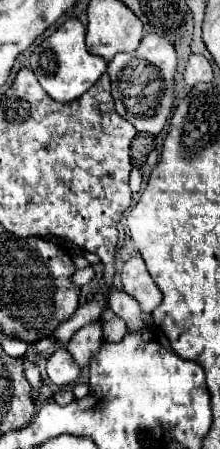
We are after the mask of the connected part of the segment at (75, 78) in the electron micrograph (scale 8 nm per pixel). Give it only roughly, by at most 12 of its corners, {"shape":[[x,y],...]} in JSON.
{"shape":[[67,19],[31,55],[47,95],[81,97],[107,63],[87,53],[85,27]]}

